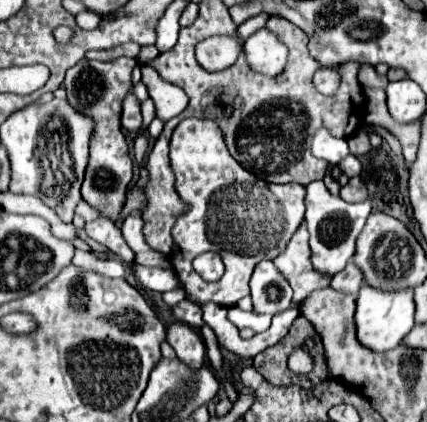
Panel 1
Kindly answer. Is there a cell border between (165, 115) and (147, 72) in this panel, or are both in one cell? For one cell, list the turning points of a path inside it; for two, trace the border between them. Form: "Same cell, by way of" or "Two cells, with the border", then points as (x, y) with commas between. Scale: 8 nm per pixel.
Same cell, by way of (163, 94)

